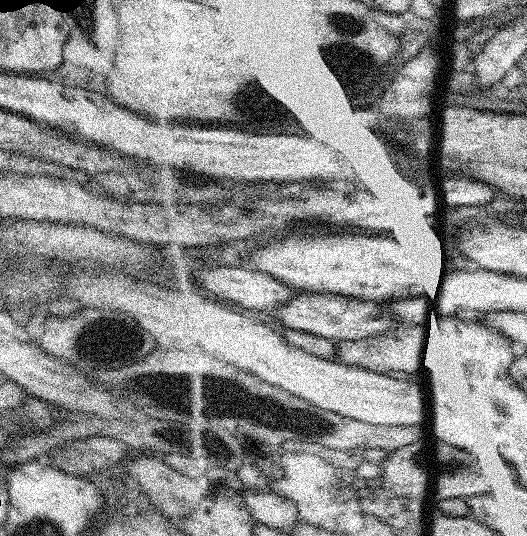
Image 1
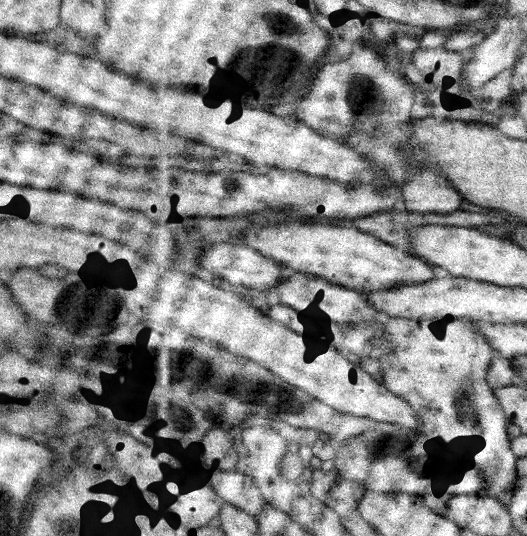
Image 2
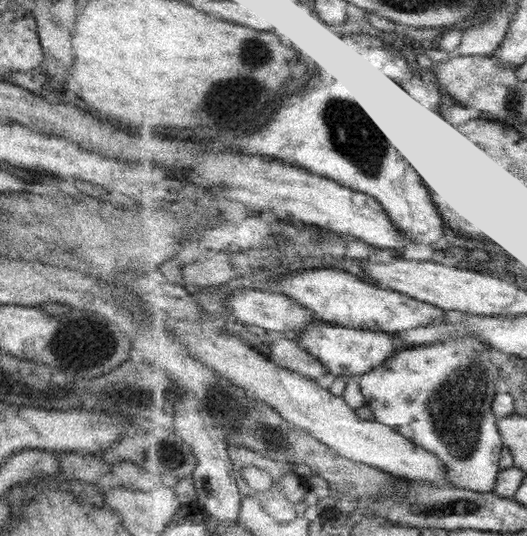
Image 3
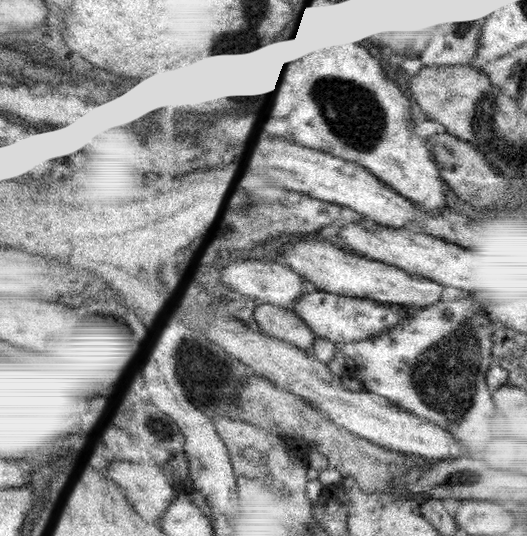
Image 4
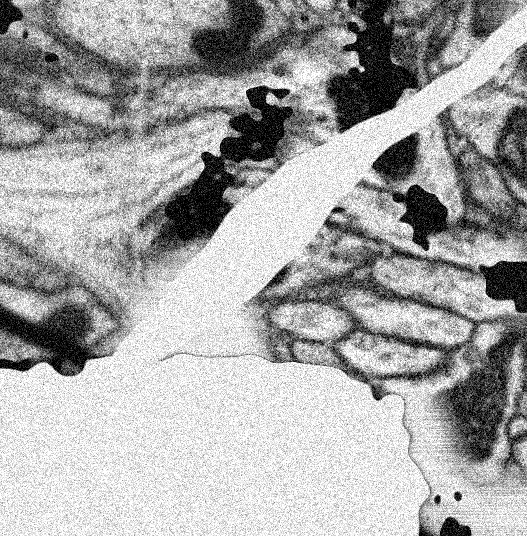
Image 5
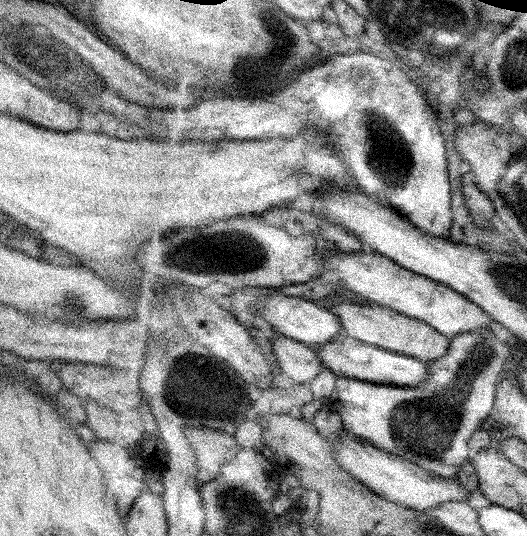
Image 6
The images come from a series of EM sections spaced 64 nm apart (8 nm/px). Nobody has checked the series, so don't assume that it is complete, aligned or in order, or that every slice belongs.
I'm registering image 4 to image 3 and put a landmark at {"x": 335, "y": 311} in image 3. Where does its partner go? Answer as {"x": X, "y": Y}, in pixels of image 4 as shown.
{"x": 318, "y": 275}

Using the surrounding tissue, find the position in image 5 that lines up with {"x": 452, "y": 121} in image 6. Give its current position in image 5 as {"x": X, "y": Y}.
{"x": 430, "y": 75}

